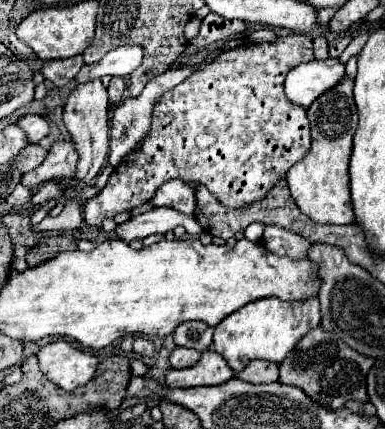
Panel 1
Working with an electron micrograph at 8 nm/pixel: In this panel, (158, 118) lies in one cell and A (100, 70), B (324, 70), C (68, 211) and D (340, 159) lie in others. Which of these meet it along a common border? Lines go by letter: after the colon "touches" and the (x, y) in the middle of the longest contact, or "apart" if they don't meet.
A: apart
B: touches (285, 79)
C: touches (85, 202)
D: touches (310, 144)

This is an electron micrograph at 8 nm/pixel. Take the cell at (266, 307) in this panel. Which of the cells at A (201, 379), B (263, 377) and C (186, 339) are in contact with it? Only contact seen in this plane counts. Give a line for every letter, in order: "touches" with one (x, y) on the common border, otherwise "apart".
A: touches (225, 361)
B: touches (257, 359)
C: touches (213, 334)

